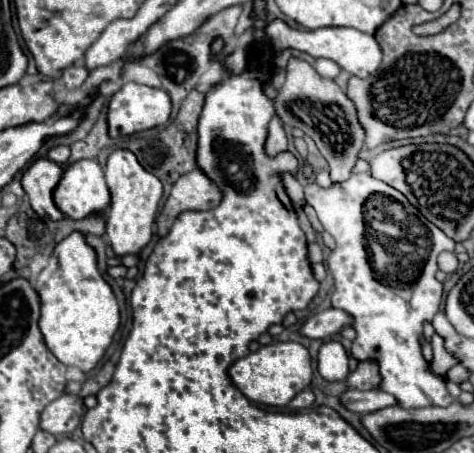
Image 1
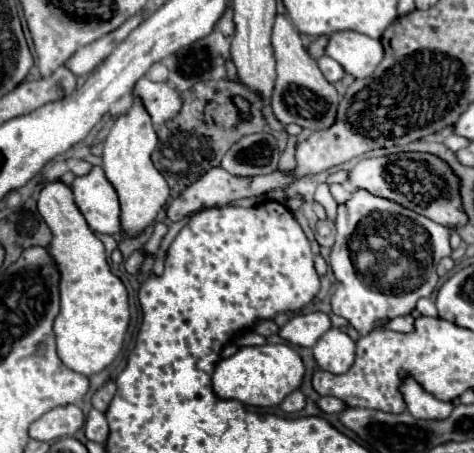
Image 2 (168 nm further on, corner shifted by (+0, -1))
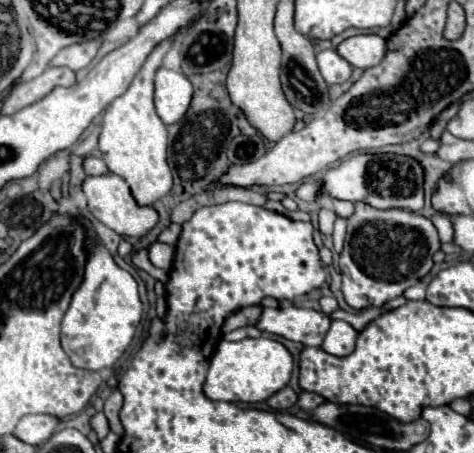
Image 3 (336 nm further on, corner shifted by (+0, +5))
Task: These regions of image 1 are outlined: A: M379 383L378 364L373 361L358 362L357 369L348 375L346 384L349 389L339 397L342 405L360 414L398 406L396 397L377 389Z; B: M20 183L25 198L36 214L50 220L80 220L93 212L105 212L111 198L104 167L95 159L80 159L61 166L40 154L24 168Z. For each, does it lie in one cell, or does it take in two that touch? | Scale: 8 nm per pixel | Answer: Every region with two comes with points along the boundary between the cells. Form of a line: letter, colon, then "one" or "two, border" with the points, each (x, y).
A: two, border (376, 388), (372, 387), (363, 390), (357, 388), (349, 389)
B: two, border (64, 166), (60, 178), (52, 190), (52, 200), (65, 217)

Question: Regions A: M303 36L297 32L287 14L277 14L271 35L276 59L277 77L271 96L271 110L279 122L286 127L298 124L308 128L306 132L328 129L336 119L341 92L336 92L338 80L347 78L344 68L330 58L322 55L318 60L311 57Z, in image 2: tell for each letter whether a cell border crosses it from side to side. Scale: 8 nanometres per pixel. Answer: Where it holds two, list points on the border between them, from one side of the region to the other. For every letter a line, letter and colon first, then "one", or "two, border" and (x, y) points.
A: two, border (317, 60), (317, 66), (321, 73), (335, 85)

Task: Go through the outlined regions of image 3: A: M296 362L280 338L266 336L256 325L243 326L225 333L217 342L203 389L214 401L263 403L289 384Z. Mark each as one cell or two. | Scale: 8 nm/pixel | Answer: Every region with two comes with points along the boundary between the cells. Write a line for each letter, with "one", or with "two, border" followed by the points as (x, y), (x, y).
A: two, border (264, 335), (260, 337), (246, 337), (239, 340), (228, 340), (222, 337)

